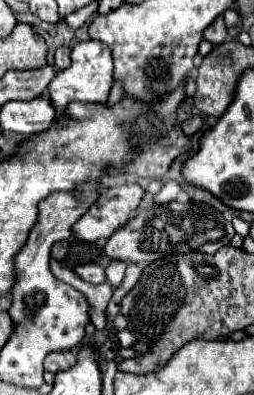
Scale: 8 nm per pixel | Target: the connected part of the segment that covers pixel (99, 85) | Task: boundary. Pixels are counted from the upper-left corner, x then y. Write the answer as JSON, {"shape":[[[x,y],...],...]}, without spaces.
{"shape":[[[94,40],[78,42],[72,48],[72,66],[68,70],[58,72],[56,78],[48,86],[48,96],[54,102],[56,112],[62,114],[66,104],[72,102],[72,100],[106,102],[108,100],[108,92],[110,92],[112,82],[114,82],[112,70],[114,70],[114,60],[112,60],[112,54],[110,54],[108,46],[104,42],[94,42]]]}

